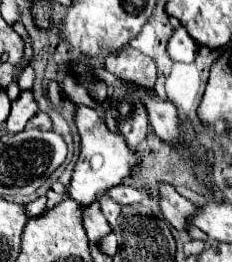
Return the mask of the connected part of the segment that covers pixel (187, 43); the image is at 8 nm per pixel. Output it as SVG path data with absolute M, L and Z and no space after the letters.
M178 27L168 41L168 55L180 63L192 63L196 53L198 45L194 43L194 39L188 37L188 31L184 27Z

